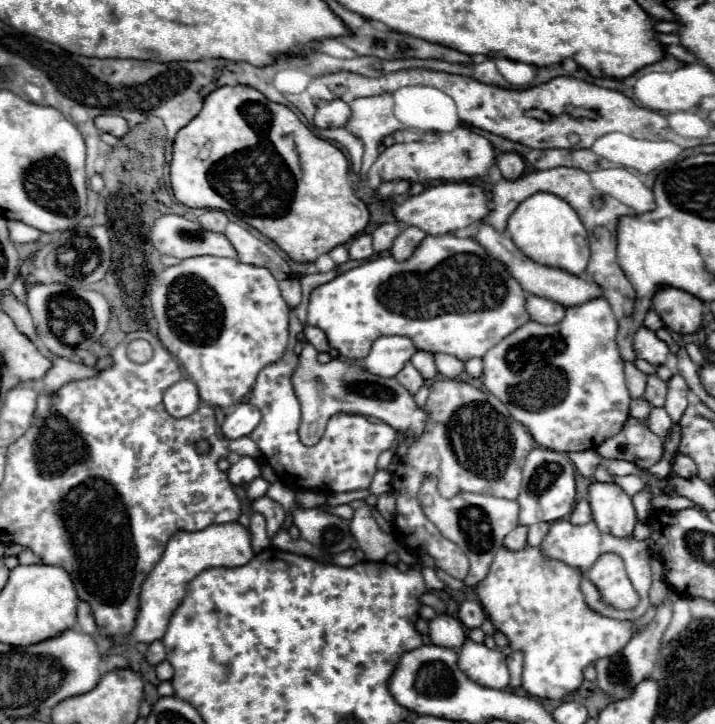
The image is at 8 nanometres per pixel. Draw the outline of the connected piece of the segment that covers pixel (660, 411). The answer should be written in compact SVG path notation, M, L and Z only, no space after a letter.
M652 408L650 414L648 414L648 418L644 420L644 424L646 424L656 436L664 438L664 434L666 434L666 432L670 430L670 426L672 426L672 420L670 420L670 416L666 414L664 408Z

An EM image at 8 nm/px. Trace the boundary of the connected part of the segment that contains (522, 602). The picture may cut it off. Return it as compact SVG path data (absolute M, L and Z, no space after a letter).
M526 546L520 552L500 548L488 576L476 586L476 590L494 628L508 636L510 646L514 650L524 652L522 686L534 698L562 700L562 696L578 690L580 684L584 682L582 670L588 664L604 656L614 656L636 634L632 622L620 622L620 620L608 620L604 616L596 616L596 612L592 612L584 604L584 598L580 596L580 572L576 572L576 568L572 566L548 560L540 552L540 548Z

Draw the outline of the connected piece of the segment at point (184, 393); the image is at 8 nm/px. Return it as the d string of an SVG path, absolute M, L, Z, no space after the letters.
M178 380L164 392L164 406L174 418L190 416L200 406L198 388L192 380Z

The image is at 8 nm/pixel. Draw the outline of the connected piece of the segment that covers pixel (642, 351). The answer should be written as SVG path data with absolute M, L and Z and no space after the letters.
M644 326L638 328L634 336L634 352L636 352L636 358L642 358L652 366L662 366L666 364L666 358L668 358L666 342L662 342L652 330Z

